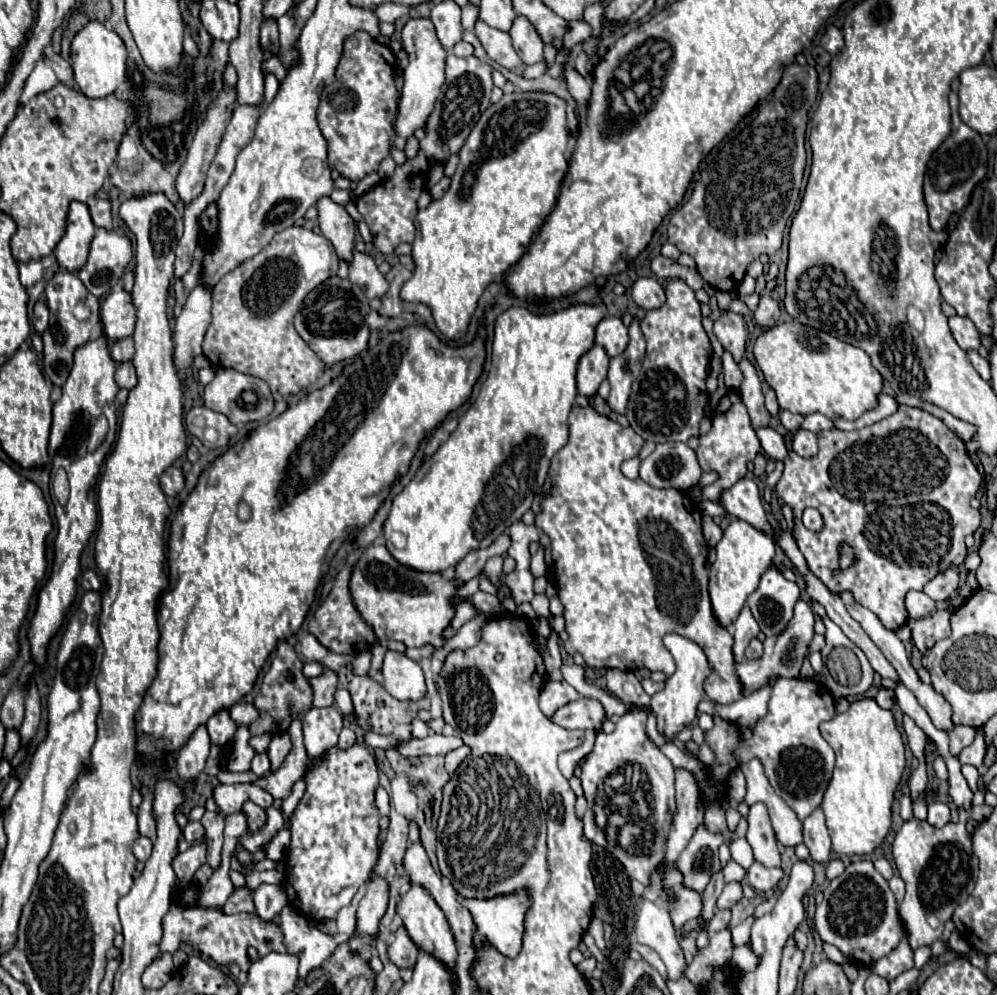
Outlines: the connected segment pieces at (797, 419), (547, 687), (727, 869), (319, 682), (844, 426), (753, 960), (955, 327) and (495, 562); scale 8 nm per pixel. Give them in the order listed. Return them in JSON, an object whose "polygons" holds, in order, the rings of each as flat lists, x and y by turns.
{"polygons":[[[781,411,781,423,783,423,783,427,787,429,787,431,797,431,797,427,801,425,801,421,803,421,803,417,801,415,793,415,793,413,789,413,789,411]],[[549,681,541,689,539,707,547,717,551,717,559,707,577,699,579,699,579,693,567,681]],[[729,859,727,865,723,867,723,879,725,879,725,883,743,881,743,879,745,879,745,873,747,873,747,871,745,871,739,863,735,863,733,859]],[[323,669,321,675,311,677,309,685,313,689,313,707,331,707,335,703,335,691,339,685,339,677,333,669]],[[881,393,881,395,879,395,879,403,877,403,877,407,875,407,875,409,871,409,871,411,863,413,863,415,861,415,859,419,855,419,855,421,839,419,839,421,835,421,835,427,837,427,837,429,841,429,841,431,861,429,861,427,865,427,865,425,877,423,877,421,881,421,881,419,885,419,885,417,893,415,893,413,897,411,897,407,899,407,899,403,897,403,897,399,895,399,895,397]],[[743,945,743,947,735,947,729,964,737,967,740,972,751,972,756,969,757,963,759,959,755,957,755,953,747,945]],[[953,315,953,317,949,317,949,327,951,327,951,333,961,349,967,351,967,349,981,347,981,333,977,331,975,323,969,317]],[[491,557,491,559,485,563,485,569,483,569,483,573,485,573,497,587,501,585,501,579,499,579,501,571,503,571,503,557]]]}

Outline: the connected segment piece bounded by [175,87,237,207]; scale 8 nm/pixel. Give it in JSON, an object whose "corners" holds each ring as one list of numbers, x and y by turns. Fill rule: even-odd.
{"corners":[[223,87,219,91,219,95,213,99,213,103,209,105,209,111,205,113,205,119,203,119,201,127,197,129,197,135,193,137,193,143,191,143,191,147,187,151,187,157,185,157,185,163,181,165,181,171,179,171,177,179,175,179,177,193,179,193,179,197,181,197,181,201,183,201,185,207,193,199,197,199,197,195,201,195,201,191,205,187,207,169,209,169,209,165,211,165,211,161,213,161,213,157,217,153,217,147,219,147,221,137,225,133,225,127,227,127,227,123,231,119,231,111,233,111,235,103,237,103,237,91,235,91,235,87]]}

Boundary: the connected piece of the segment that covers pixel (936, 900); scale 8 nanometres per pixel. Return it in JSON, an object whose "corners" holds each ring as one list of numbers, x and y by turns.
{"corners":[[913,817,913,819,905,821,903,827,899,829,899,833,895,835,893,859,895,859,895,865,899,869,901,879,907,885,905,899,899,905,899,915,901,915,905,929,909,931,909,943,913,949,917,949,921,945,931,945,933,941,937,941,941,937,943,927,951,919,955,907,959,907,973,893,973,887,977,883,979,861,977,861,973,847,971,847,971,833,965,829,963,821,961,823,947,823,945,827,937,829,937,827,931,827,927,821,919,821]]}

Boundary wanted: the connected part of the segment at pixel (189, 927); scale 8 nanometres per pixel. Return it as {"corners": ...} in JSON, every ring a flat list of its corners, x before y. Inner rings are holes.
{"corners":[[173,903,169,913,163,919,163,939,161,939,161,953,165,951,177,951,179,943,189,943,203,955,209,955,217,965,229,965,237,963,243,971,249,969,251,961,247,959,247,947,255,947,261,957,279,951,285,953,283,935,279,931,277,923,263,923,257,915,239,913,239,915,225,915,221,909,203,909,203,907,179,907,179,903]]}

